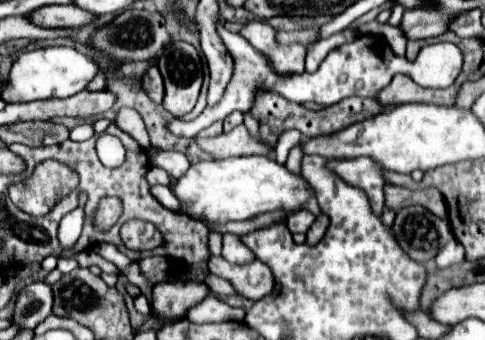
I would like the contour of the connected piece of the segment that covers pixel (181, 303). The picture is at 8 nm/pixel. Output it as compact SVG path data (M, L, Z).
M164 281L154 286L154 312L162 318L180 318L198 305L208 294L205 283L194 281Z

